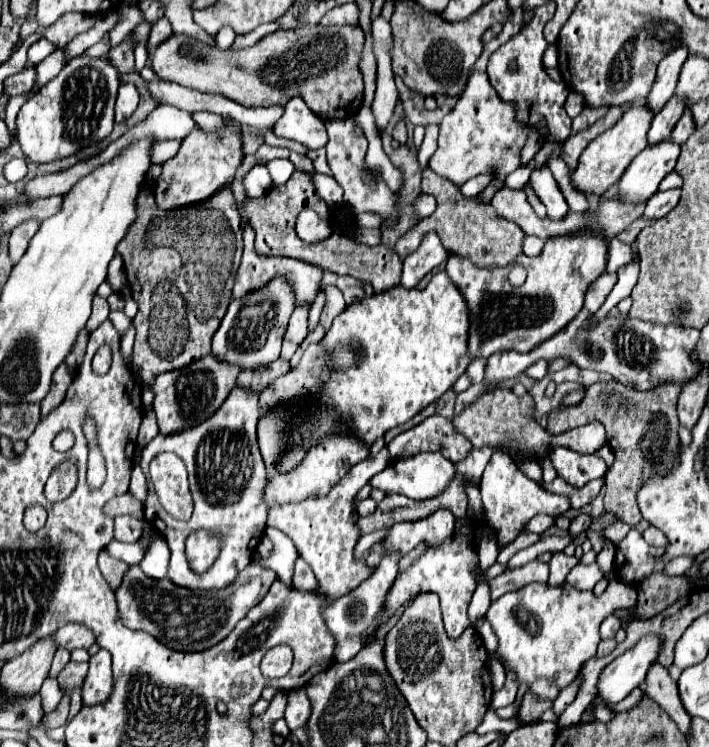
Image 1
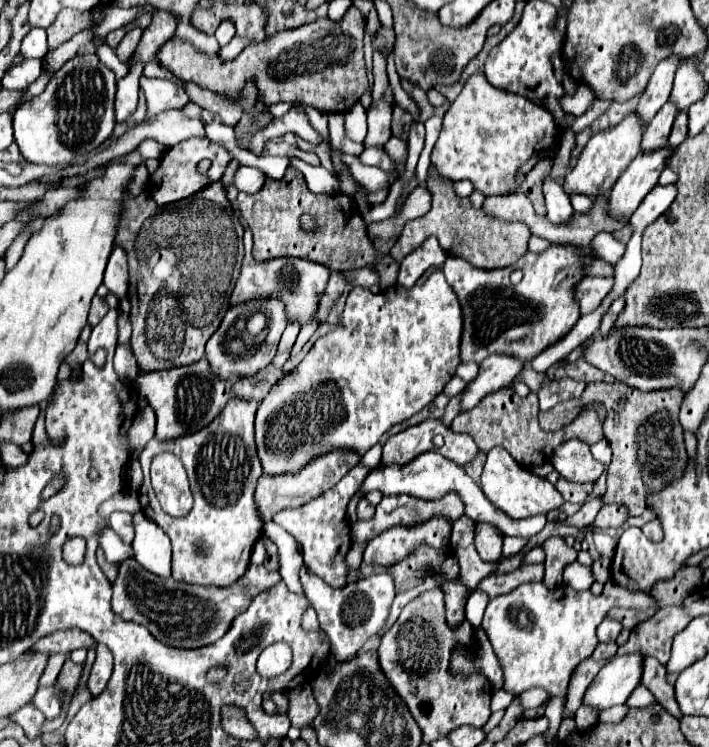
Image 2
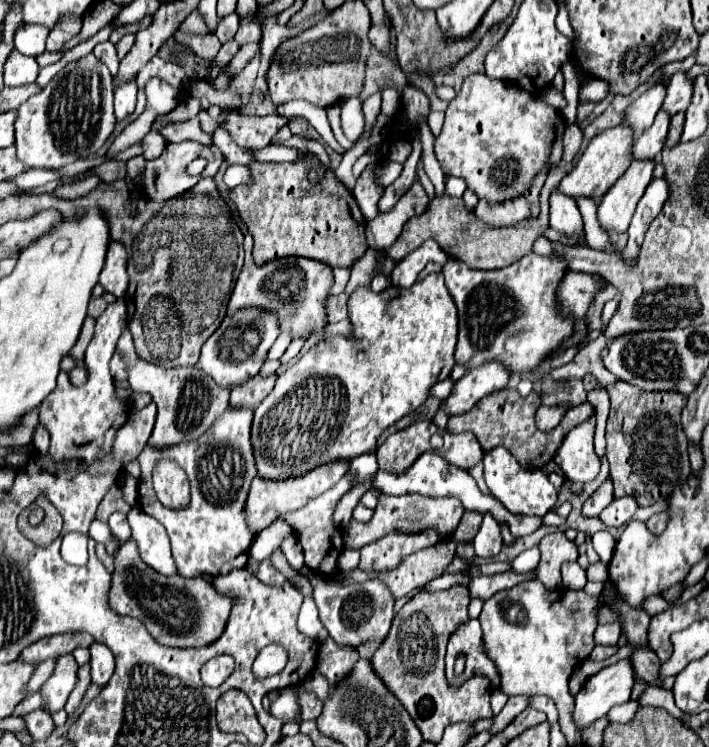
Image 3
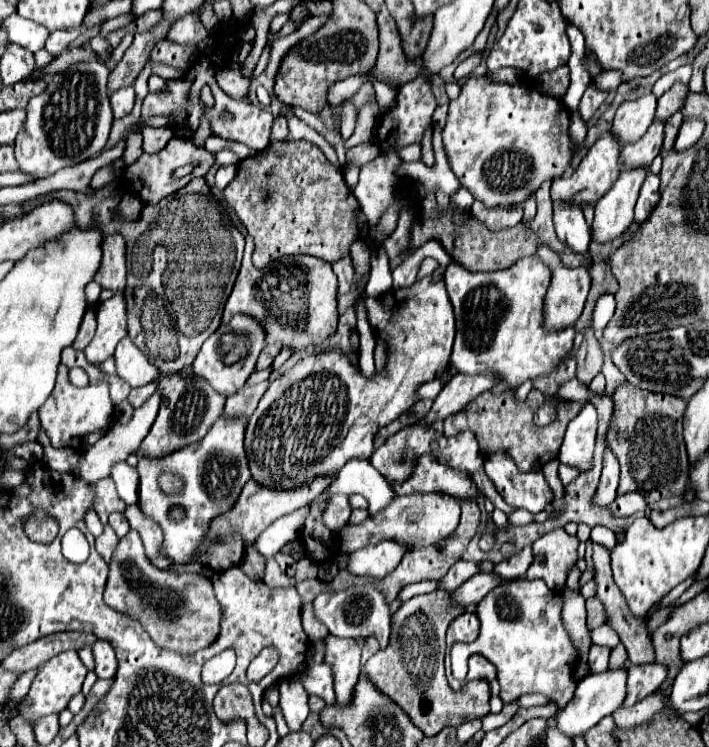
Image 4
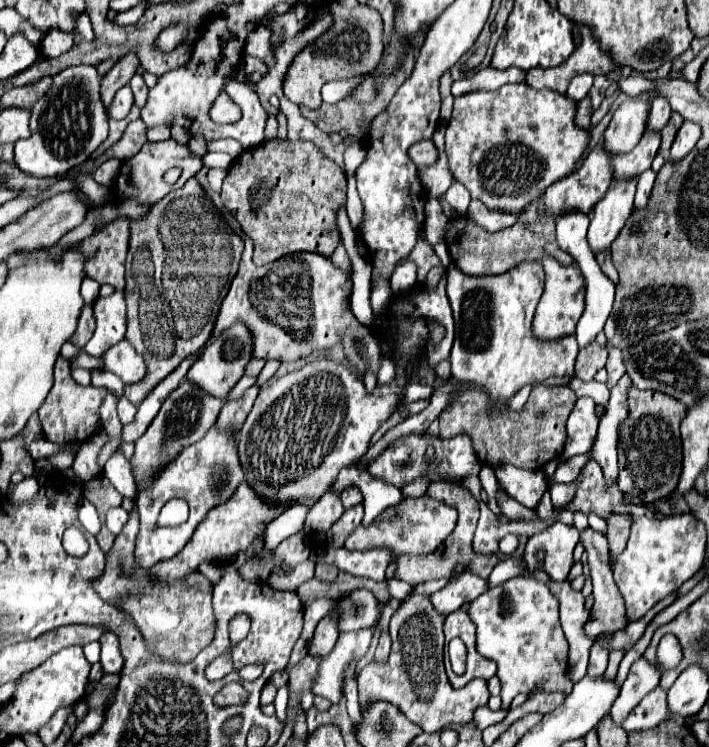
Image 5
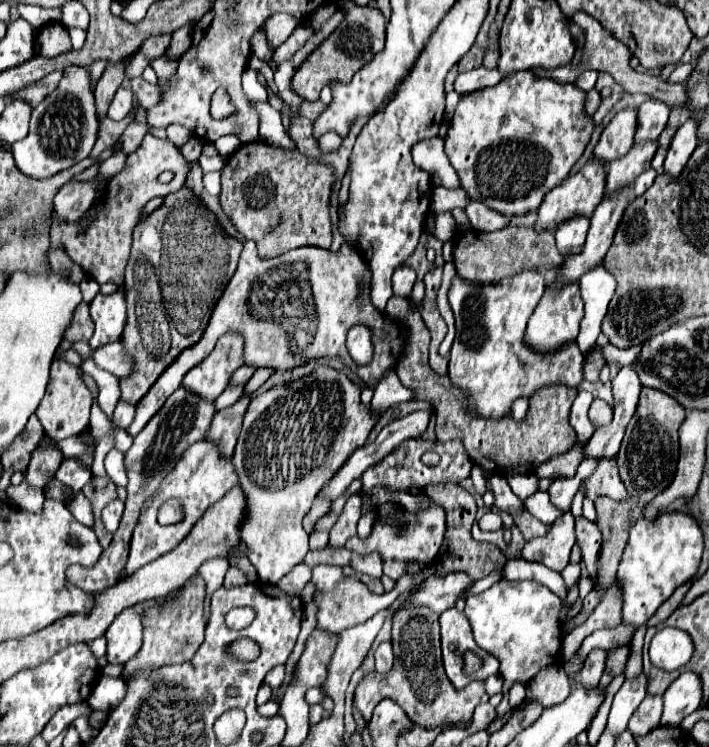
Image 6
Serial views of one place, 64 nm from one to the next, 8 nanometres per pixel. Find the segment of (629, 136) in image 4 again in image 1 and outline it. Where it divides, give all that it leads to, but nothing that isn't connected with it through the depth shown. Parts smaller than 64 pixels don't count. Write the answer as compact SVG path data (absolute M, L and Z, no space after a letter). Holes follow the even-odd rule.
M676 48L658 64L656 80L654 80L654 84L652 84L652 88L646 96L646 104L648 104L648 110L652 114L660 112L660 108L674 96L676 80L678 80L680 68L682 68L686 58L688 58L688 50L686 48Z

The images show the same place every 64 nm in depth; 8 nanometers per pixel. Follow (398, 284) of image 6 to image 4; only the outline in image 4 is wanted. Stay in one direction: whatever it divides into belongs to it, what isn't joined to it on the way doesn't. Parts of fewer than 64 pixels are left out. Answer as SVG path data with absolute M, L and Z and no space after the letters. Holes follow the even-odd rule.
M430 240L426 242L424 246L420 246L420 250L412 252L410 256L404 258L404 262L392 270L392 278L394 278L394 288L406 288L406 286L412 286L416 282L416 272L420 268L420 262L426 258L426 256L436 256L434 250L438 250L438 262L440 266L448 266L450 264L450 256L446 254L444 246L436 240Z

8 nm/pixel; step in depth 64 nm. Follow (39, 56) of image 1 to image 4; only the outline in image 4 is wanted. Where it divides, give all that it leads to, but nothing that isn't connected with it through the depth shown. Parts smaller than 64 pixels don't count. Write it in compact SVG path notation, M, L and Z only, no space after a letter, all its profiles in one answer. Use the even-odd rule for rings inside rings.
M16 12L6 16L2 20L2 26L4 26L10 42L18 42L24 48L28 48L30 52L38 52L40 48L44 48L44 40L48 38L48 30L44 26L40 26L32 20L24 20Z

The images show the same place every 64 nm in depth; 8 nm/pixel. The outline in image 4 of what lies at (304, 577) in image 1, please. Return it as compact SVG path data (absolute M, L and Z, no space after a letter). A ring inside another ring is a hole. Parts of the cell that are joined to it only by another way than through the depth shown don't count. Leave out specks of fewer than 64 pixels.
M366 584L366 586L352 586L352 588L344 590L344 592L336 592L336 594L322 592L316 598L314 616L322 624L326 624L326 628L330 630L332 636L338 636L338 638L376 636L380 644L380 650L384 650L388 646L388 638L390 638L390 610L388 610L388 604L386 604L384 596L370 584Z

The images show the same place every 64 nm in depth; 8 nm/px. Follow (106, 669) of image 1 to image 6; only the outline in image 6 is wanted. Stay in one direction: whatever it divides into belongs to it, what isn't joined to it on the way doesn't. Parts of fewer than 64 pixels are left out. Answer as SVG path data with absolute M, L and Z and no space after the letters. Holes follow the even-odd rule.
M184 586L168 592L166 596L150 598L146 602L140 602L140 604L134 604L134 606L122 610L116 616L116 620L112 622L112 626L108 628L108 632L106 632L106 638L108 638L108 662L124 664L128 658L132 658L142 646L146 612L156 608L156 606L174 602L180 596L182 590L184 590Z

